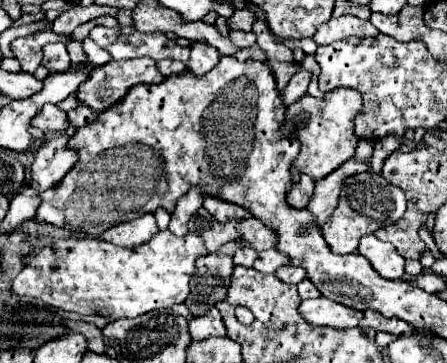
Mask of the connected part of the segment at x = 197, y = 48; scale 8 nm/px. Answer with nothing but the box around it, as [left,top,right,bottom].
[187,42,221,76]

